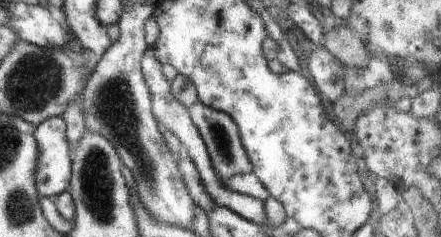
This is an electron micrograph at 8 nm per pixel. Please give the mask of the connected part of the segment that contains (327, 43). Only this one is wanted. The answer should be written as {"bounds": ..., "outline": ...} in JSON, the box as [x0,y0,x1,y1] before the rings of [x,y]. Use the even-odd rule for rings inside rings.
{"bounds":[322,26,369,71],"outline":[[[349,26],[335,27],[335,29],[323,35],[322,44],[344,67],[355,66],[357,69],[364,71],[369,61],[365,43]]]}

